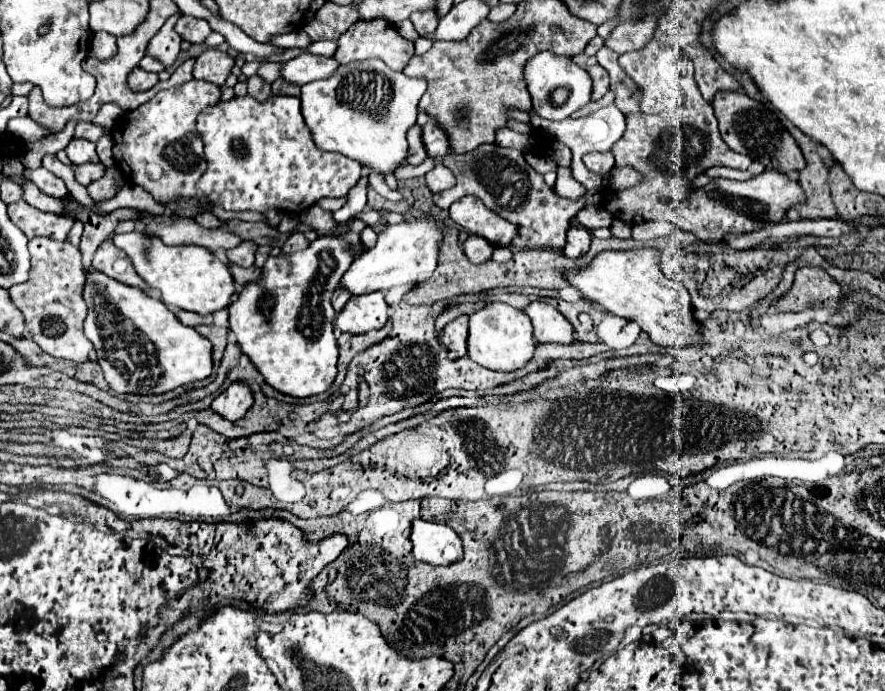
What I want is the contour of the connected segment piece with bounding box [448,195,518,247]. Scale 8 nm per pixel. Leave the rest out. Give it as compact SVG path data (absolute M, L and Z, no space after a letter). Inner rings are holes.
M472 195L462 197L460 201L452 203L448 213L450 213L450 219L458 223L462 229L484 237L496 247L508 247L514 233L518 231L516 225L502 221L502 217L486 209L486 205L478 197L472 197Z

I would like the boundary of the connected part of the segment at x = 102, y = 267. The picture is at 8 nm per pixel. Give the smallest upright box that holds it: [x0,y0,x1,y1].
[94,239,148,291]

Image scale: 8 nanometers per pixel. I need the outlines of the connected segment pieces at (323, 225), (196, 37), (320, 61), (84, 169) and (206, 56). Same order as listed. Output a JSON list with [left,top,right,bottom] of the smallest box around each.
[[300,205,336,235],[176,15,212,43],[280,53,338,85],[74,165,104,187],[194,49,234,85]]

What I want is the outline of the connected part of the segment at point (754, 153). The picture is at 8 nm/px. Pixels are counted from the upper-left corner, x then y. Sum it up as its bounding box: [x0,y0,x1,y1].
[712,91,806,173]

